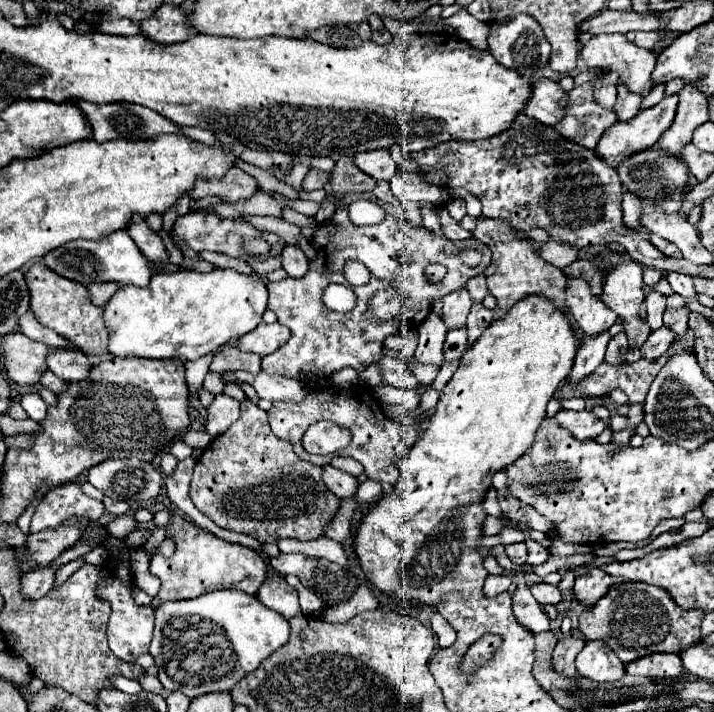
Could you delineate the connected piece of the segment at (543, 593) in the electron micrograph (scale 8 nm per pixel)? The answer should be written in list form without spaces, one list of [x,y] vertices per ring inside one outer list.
[[[534,584],[530,586],[530,592],[532,596],[540,602],[540,604],[558,604],[560,602],[560,590],[558,586],[552,586],[552,584]]]

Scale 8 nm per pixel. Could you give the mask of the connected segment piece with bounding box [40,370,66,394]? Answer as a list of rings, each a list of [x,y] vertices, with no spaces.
[[[50,370],[44,372],[44,376],[40,378],[40,384],[46,386],[46,388],[50,388],[50,390],[54,390],[54,394],[60,394],[60,392],[64,390],[64,386],[66,386],[66,382],[62,382],[62,380],[60,380],[58,376],[54,376]]]

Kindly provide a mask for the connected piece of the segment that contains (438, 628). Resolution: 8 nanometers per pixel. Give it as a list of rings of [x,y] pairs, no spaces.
[[[430,610],[430,626],[432,630],[436,632],[438,636],[438,646],[440,648],[446,648],[446,646],[452,646],[454,640],[456,640],[456,632],[454,628],[442,618],[442,614],[438,610]]]

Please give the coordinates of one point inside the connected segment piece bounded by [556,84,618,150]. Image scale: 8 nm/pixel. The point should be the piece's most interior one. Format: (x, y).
(584, 122)

